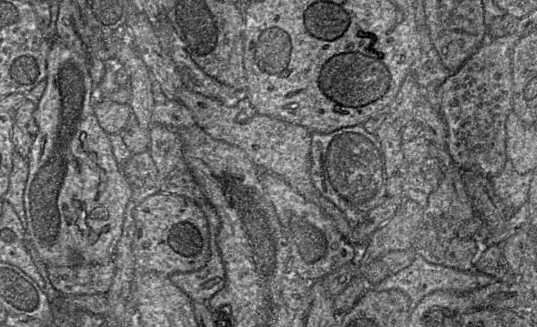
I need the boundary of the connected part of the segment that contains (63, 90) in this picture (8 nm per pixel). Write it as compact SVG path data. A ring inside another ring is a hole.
M56 37L51 40L46 63L47 86L34 112L38 133L28 157L29 175L24 192L27 233L47 265L102 264L114 257L132 190L113 155L109 135L95 116L95 85L87 59Z

